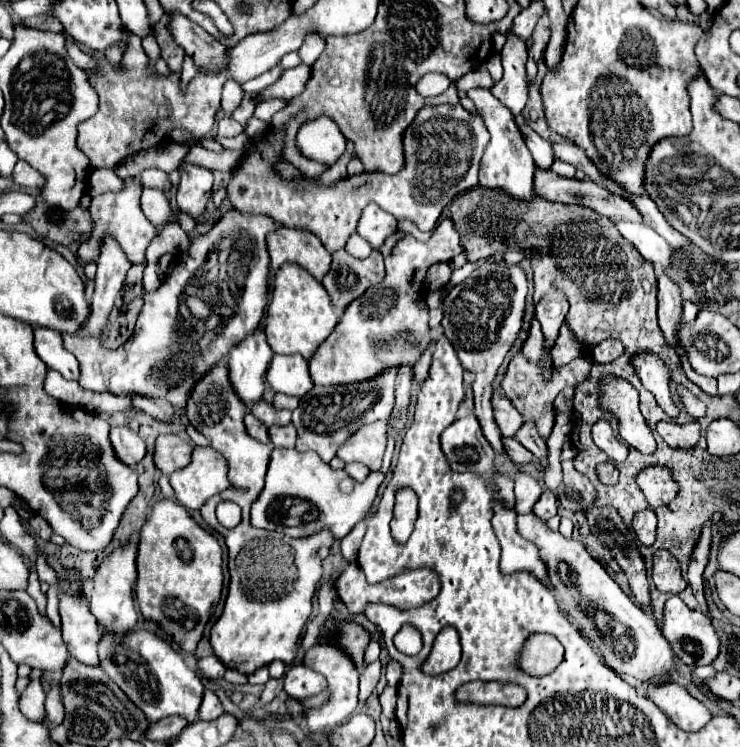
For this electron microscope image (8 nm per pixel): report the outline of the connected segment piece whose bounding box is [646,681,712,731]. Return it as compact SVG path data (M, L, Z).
M674 681L650 683L646 697L670 715L670 719L684 731L700 731L712 719L708 707Z

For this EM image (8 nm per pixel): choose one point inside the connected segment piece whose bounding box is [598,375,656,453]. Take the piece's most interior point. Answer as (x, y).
(617, 397)

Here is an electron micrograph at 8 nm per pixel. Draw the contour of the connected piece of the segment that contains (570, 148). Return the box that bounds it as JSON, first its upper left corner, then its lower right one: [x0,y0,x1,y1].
[552,141,606,183]

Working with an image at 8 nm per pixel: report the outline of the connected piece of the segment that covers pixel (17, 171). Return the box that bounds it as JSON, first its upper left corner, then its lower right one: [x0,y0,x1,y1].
[6,159,42,189]

